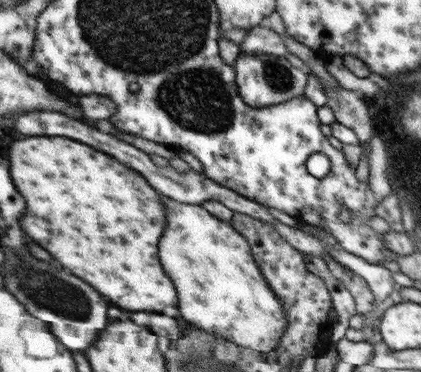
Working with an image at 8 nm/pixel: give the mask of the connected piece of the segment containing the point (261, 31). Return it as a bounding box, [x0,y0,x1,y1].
[239,26,288,56]

